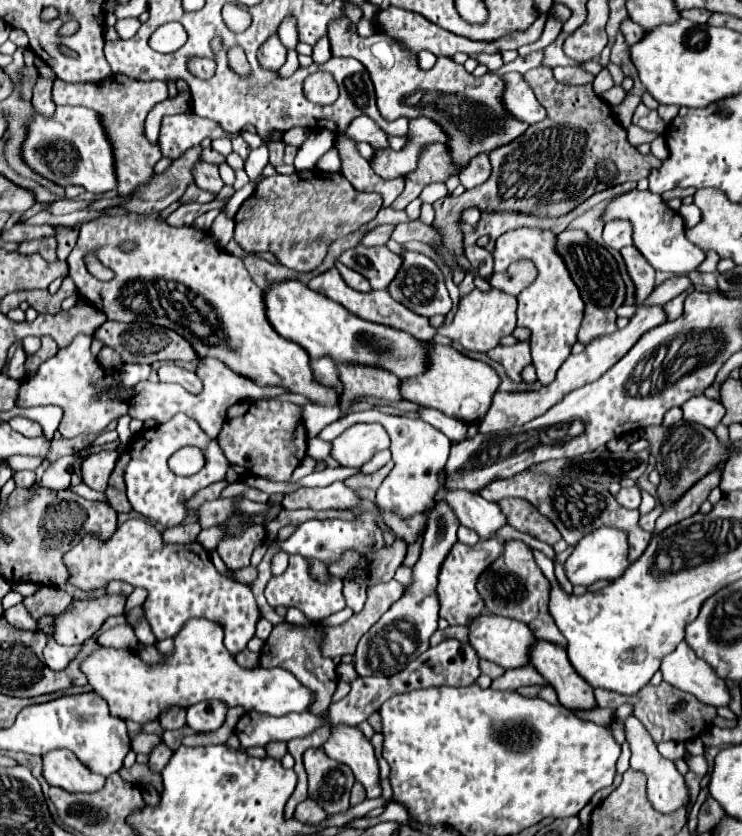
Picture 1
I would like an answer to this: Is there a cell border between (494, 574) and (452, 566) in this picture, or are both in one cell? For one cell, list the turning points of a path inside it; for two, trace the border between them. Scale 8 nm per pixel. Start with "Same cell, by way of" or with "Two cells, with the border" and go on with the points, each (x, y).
Two cells, with the border (486, 612), (484, 601), (480, 598), (476, 584), (480, 574), (497, 557), (501, 556), (504, 549), (503, 543)

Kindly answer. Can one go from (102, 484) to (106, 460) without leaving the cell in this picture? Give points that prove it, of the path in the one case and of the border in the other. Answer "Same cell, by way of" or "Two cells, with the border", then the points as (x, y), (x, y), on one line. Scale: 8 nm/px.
Same cell, by way of (104, 472)

